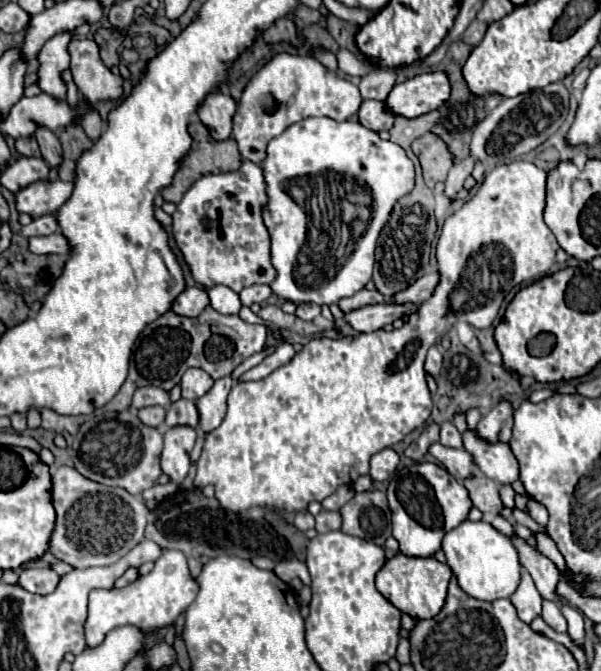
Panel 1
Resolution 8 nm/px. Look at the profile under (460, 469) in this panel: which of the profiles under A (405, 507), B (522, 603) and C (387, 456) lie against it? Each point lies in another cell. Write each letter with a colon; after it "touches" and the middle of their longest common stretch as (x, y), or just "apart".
A: touches (452, 475)
B: apart
C: apart

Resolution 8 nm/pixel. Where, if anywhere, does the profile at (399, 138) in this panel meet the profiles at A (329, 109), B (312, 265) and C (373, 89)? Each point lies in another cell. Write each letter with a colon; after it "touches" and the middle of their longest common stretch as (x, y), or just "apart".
A: apart
B: touches (398, 144)
C: apart

